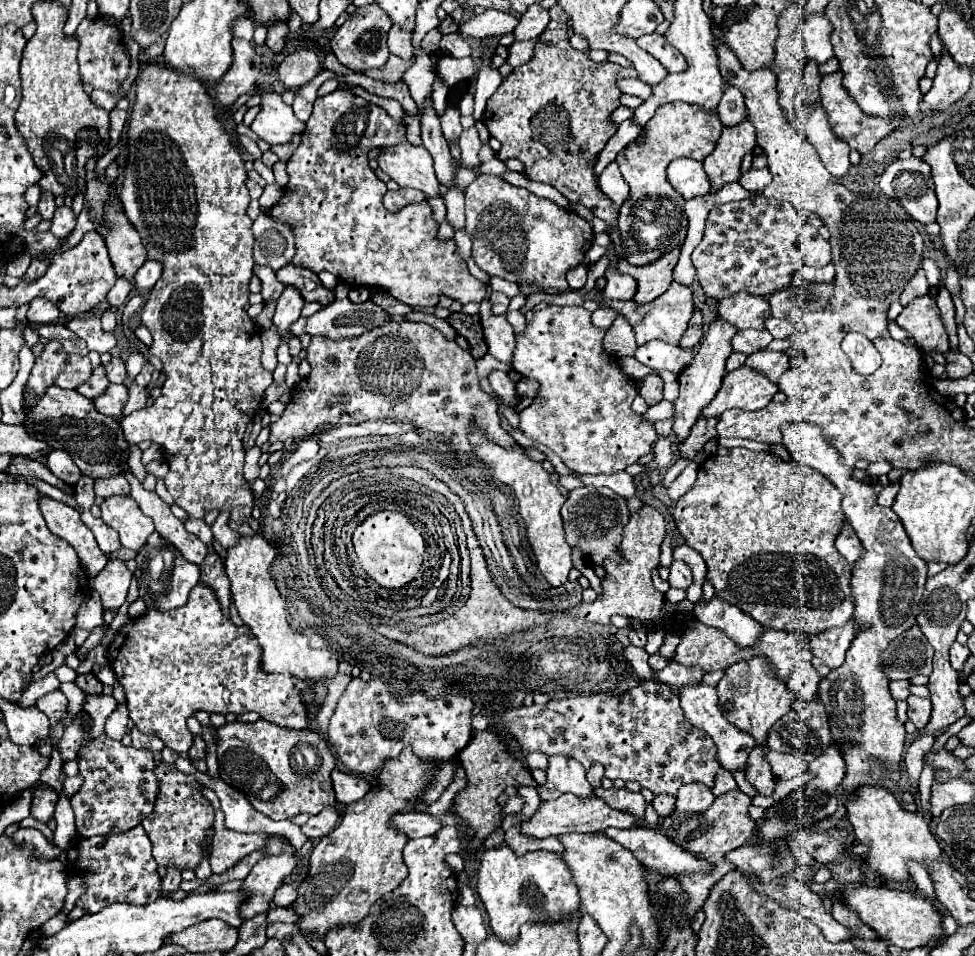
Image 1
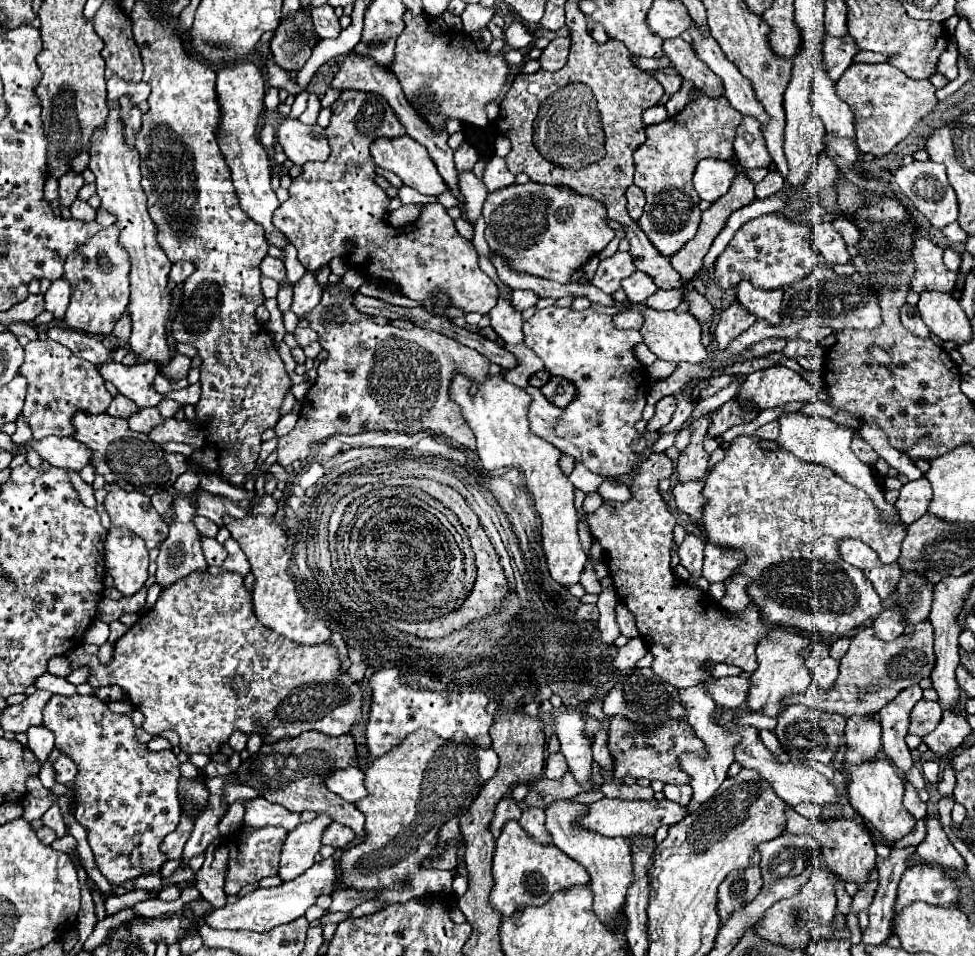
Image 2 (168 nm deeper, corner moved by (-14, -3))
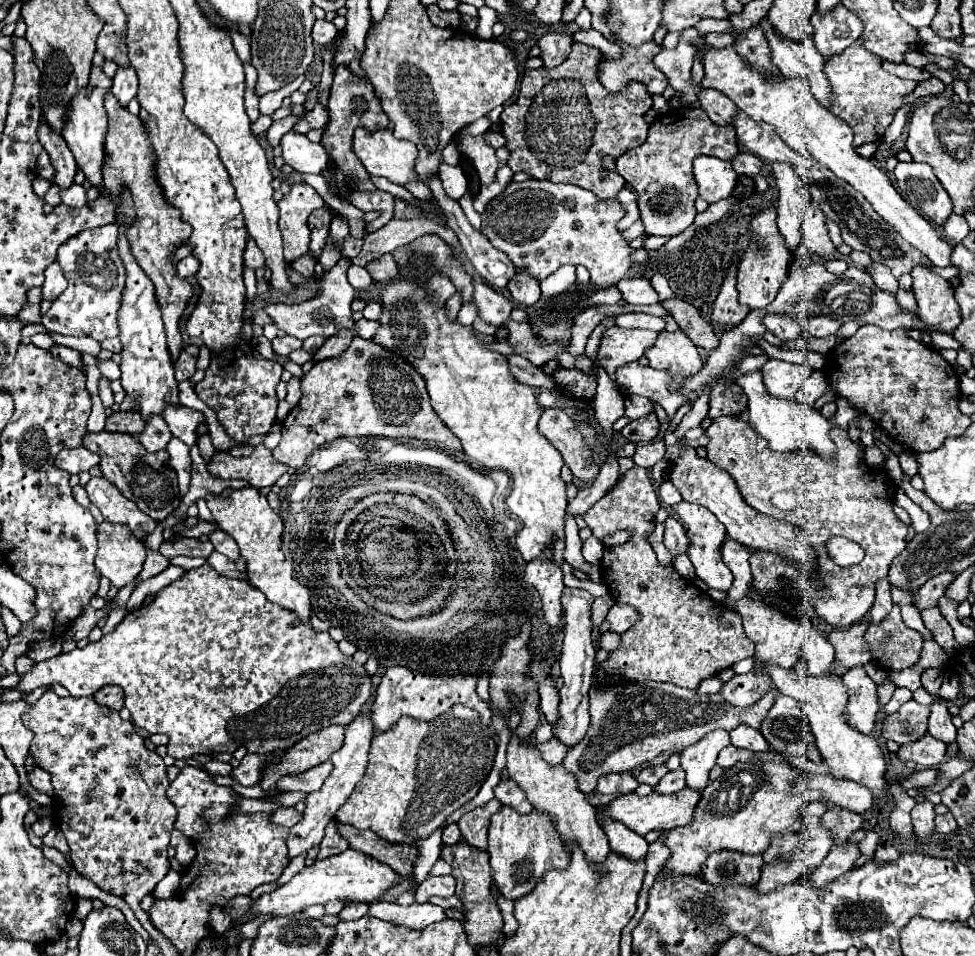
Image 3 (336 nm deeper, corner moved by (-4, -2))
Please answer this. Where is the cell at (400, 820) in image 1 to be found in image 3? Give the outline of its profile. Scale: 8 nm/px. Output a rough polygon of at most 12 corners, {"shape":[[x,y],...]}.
{"shape":[[457,824],[443,828],[443,844],[455,844],[461,838]]}

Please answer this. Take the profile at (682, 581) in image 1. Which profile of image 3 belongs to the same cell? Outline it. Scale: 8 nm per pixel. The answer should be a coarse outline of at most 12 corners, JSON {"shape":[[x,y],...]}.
{"shape":[[667,518],[665,546],[673,556],[687,554],[689,538],[679,520]]}

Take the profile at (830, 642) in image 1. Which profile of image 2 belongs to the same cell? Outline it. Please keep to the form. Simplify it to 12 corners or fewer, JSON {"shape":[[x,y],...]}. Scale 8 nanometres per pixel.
{"shape":[[881,611],[871,627],[879,639],[893,641],[905,631],[905,615]]}

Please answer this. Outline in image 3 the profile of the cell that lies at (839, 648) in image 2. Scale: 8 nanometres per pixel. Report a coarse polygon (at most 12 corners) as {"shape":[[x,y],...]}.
{"shape":[[867,624],[835,628],[829,642],[841,668],[871,660],[863,638]]}

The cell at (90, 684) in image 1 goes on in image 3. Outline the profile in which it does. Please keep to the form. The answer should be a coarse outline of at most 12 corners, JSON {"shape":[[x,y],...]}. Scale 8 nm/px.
{"shape":[[103,686],[95,692],[95,702],[113,710],[123,708],[123,690]]}

